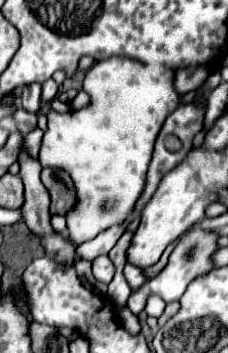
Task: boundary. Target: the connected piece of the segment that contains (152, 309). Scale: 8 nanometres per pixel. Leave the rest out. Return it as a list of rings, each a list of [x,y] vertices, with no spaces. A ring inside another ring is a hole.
[[[148,296],[148,302],[146,302],[146,308],[144,310],[146,310],[148,316],[158,318],[164,312],[164,306],[166,306],[166,302],[160,300],[160,296]]]

